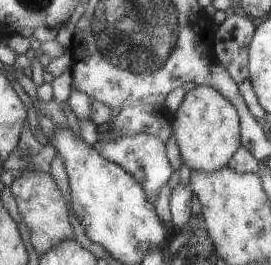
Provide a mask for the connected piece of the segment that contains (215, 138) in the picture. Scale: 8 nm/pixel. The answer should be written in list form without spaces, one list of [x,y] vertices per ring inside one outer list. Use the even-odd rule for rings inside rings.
[[[195,86],[171,115],[172,134],[179,148],[180,161],[190,171],[219,171],[239,149],[241,120],[237,109],[225,96],[209,86]]]

